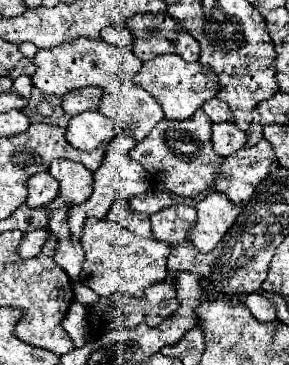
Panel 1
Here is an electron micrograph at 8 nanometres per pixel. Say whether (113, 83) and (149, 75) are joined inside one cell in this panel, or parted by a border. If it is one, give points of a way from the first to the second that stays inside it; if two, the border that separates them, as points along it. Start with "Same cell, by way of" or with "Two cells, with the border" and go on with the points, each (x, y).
Two cells, with the border (143, 63), (140, 71), (132, 80), (136, 86), (141, 86), (146, 92), (149, 92), (156, 98), (163, 110), (164, 119)

